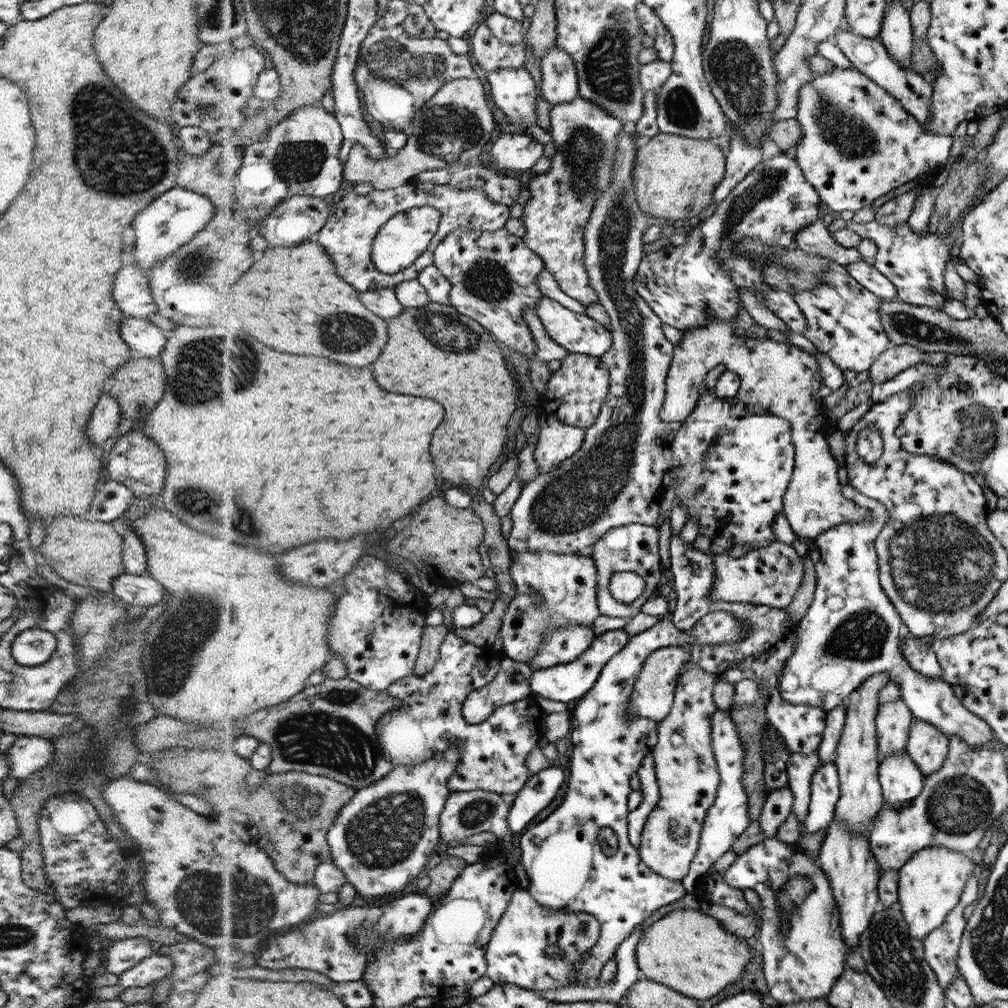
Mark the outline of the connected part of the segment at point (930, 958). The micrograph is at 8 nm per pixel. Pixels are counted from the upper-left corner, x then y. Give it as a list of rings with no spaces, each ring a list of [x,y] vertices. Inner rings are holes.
[[[971,878],[967,882],[958,906],[945,918],[945,923],[923,941],[926,963],[936,972],[937,982],[944,991],[960,974],[957,967],[957,952],[961,949],[961,939],[968,926],[968,922],[964,918],[964,909],[974,905],[978,892],[980,892],[978,879]]]

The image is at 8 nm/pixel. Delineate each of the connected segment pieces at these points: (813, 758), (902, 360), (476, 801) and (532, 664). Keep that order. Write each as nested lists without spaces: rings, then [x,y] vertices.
[[[817,750],[810,754],[791,753],[787,762],[787,779],[794,795],[792,810],[798,817],[801,834],[805,834],[803,822],[808,814],[811,799],[811,780],[818,767]]]
[[[891,344],[868,370],[870,372],[869,380],[874,384],[886,382],[921,361],[937,365],[944,363],[949,357],[949,352],[922,352],[915,346]]]
[[[471,790],[470,792],[453,792],[447,802],[445,812],[441,816],[441,840],[444,846],[452,846],[465,843],[471,836],[480,834],[482,831],[493,832],[499,838],[504,848],[512,848],[514,832],[508,825],[508,814],[511,804],[505,799],[505,794],[500,792],[490,792],[488,790]]]
[[[571,624],[565,628],[549,628],[539,654],[526,662],[532,670],[566,664],[580,658],[595,641],[592,624]]]

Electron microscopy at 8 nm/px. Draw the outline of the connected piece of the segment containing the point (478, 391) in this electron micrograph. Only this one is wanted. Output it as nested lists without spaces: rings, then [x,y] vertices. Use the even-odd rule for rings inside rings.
[[[432,301],[421,307],[407,308],[400,318],[390,322],[390,344],[386,346],[384,356],[374,364],[374,372],[386,390],[438,398],[446,406],[446,422],[434,436],[434,462],[438,462],[438,468],[442,470],[440,476],[446,483],[455,486],[469,484],[471,507],[484,522],[483,545],[497,582],[493,609],[476,626],[460,628],[453,620],[448,630],[478,646],[493,645],[517,586],[510,574],[507,538],[500,531],[500,518],[493,505],[484,500],[482,484],[488,468],[491,468],[490,464],[499,460],[498,456],[506,446],[506,424],[516,410],[519,388],[516,388],[516,380],[506,368],[504,356],[498,348],[500,343],[493,333],[470,316],[462,314],[454,305]],[[482,342],[494,342],[494,346],[482,346]]]

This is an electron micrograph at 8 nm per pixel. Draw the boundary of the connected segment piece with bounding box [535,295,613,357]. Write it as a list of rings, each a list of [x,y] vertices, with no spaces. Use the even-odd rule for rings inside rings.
[[[542,295],[535,308],[537,309],[538,316],[541,318],[540,323],[545,328],[546,334],[558,346],[567,350],[567,352],[602,357],[604,353],[612,349],[612,332],[602,323],[599,323],[597,319],[590,318],[586,314],[578,314],[578,311],[573,311],[568,307],[562,306],[561,302],[558,302],[549,295]]]

